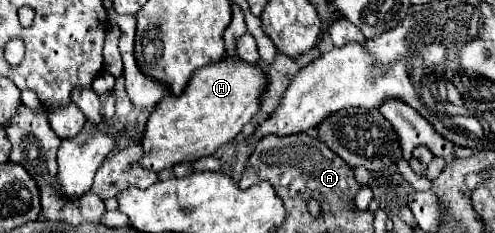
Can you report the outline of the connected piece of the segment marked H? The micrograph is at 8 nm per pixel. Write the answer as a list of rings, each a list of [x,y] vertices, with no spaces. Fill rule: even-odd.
[[[239,59],[197,69],[181,95],[167,93],[149,115],[141,139],[143,155],[139,165],[153,173],[161,173],[177,163],[213,155],[221,145],[233,141],[259,111],[259,95],[265,81],[267,73],[261,65],[245,65]]]

